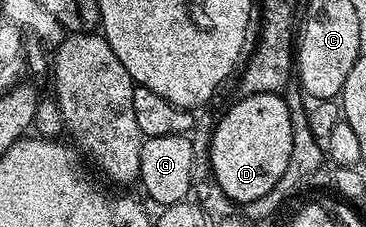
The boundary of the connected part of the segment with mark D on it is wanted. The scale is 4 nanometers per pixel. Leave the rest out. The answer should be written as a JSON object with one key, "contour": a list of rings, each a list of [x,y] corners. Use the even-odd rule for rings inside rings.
{"contour":[[[256,93],[242,96],[217,117],[211,139],[210,162],[220,190],[239,206],[245,206],[275,191],[278,183],[291,171],[292,118],[279,93]]]}

